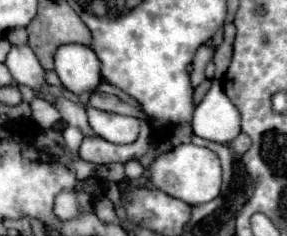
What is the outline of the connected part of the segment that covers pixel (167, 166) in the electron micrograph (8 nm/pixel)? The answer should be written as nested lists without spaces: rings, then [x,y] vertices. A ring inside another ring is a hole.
[[[193,143],[177,145],[171,151],[155,157],[155,161],[147,167],[151,173],[151,183],[163,193],[181,199],[189,205],[199,205],[213,201],[221,191],[221,163],[219,157],[205,147],[197,147]]]

